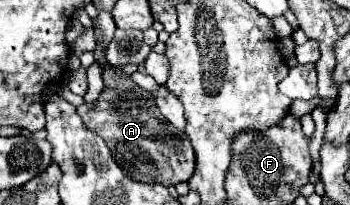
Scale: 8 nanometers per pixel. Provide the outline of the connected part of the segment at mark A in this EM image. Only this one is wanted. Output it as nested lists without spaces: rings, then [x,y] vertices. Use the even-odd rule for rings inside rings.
[[[122,68],[102,70],[104,90],[94,104],[80,104],[76,110],[86,128],[96,132],[110,148],[120,168],[138,182],[176,186],[194,172],[194,150],[184,132],[176,130],[154,104],[154,96],[142,90]]]

